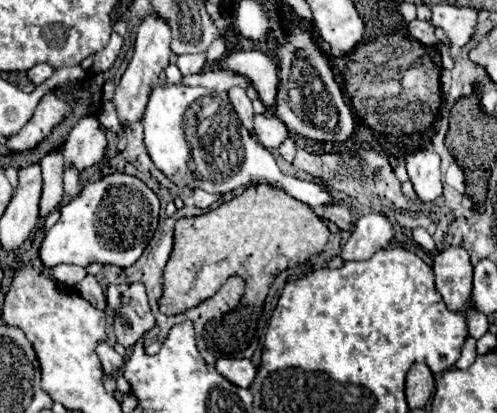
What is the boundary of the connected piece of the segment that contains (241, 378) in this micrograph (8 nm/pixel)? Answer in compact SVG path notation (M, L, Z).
M219 358L215 362L215 370L223 378L241 388L249 388L257 374L257 368L251 364L251 360L237 360L237 358Z

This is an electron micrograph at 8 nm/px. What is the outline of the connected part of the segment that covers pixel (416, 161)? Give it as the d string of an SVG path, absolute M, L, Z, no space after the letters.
M417 150L411 154L405 154L407 174L413 182L415 194L423 202L431 202L443 192L439 164L441 164L441 158L431 150Z

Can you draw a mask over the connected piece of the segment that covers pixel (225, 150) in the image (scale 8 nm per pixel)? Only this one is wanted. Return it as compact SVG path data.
M183 84L155 86L141 122L145 128L145 146L153 164L177 186L225 194L247 184L271 184L311 208L335 202L333 196L317 182L305 182L279 170L269 150L241 124L227 92Z

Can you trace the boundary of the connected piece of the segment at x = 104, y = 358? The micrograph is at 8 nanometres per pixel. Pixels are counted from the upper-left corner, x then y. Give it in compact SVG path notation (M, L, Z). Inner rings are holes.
M101 342L101 344L97 346L97 356L99 356L101 364L103 364L103 372L105 372L105 374L111 374L111 376L113 376L113 374L121 374L125 360L123 360L107 342Z

